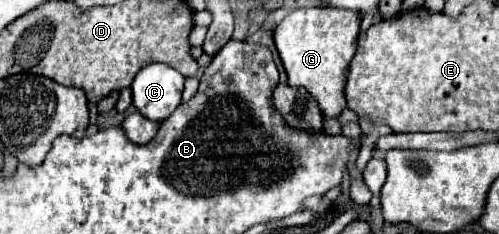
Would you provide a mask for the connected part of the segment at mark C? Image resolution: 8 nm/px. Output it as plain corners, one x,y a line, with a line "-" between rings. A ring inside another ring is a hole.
150,64
136,74
130,88
138,112
148,120
162,122
182,100
184,76
166,64

